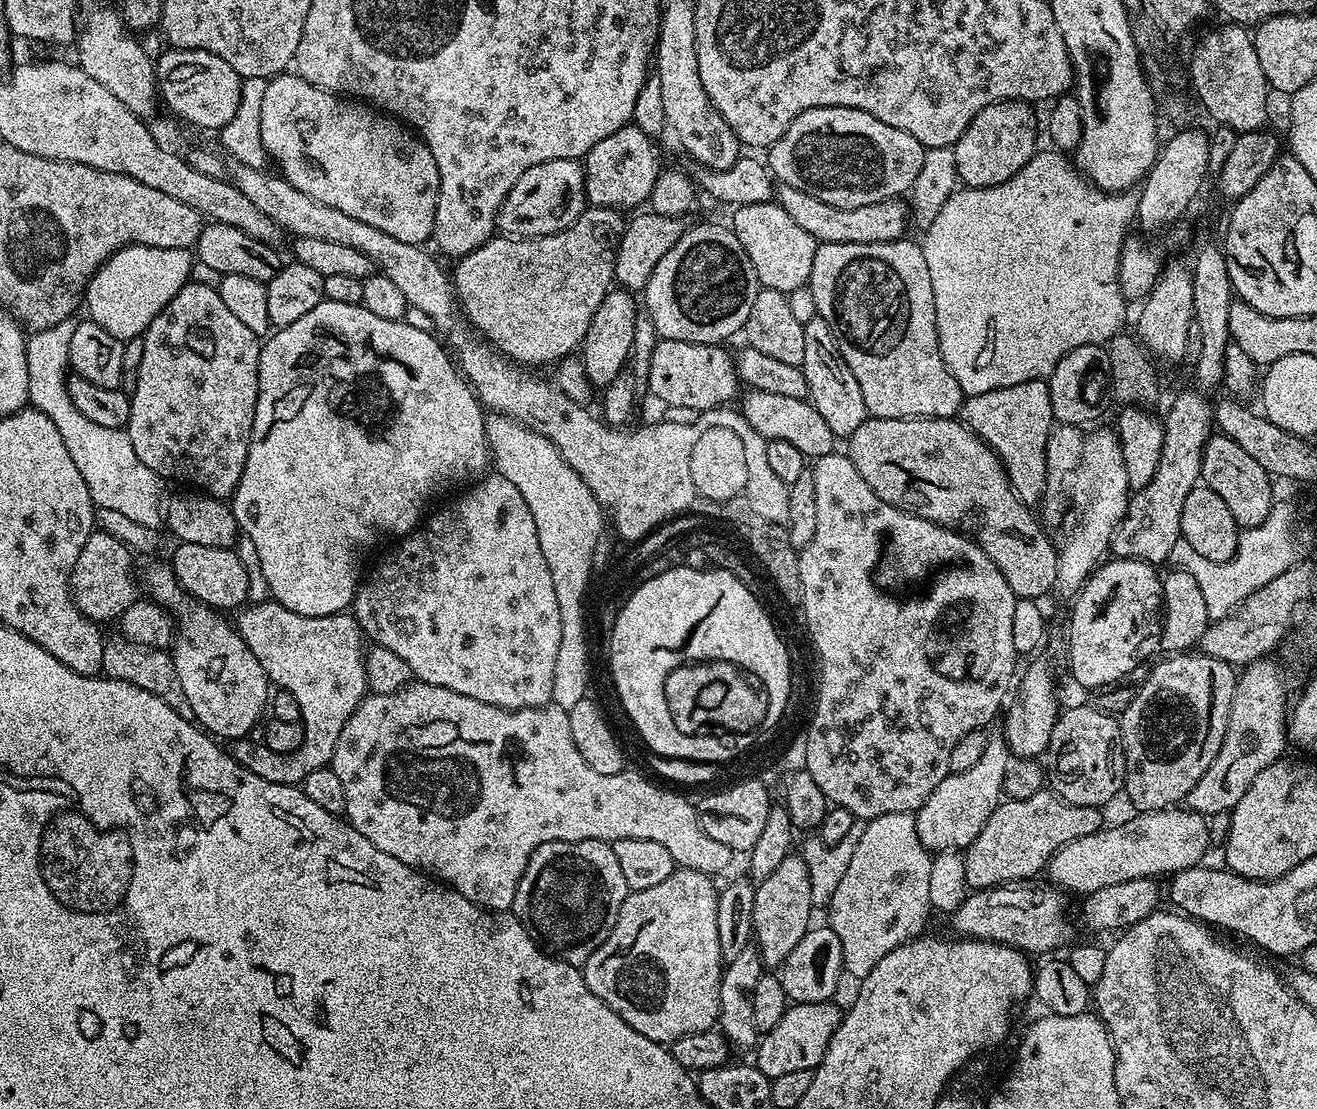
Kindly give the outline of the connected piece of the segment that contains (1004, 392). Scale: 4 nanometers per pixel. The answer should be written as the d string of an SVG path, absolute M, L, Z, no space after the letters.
M1047 379L1018 382L1018 386L1002 386L998 390L986 390L986 394L969 396L964 401L962 419L994 449L1020 501L1029 506L1039 505L1046 486L1046 446L1054 427Z

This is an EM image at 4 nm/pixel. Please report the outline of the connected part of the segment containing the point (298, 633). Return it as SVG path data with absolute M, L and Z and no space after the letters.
M269 598L249 603L240 614L240 621L235 621L234 627L239 630L246 646L250 646L254 658L258 658L260 664L296 664L298 675L316 676L316 704L305 699L300 705L304 737L298 750L290 754L279 753L271 750L263 741L256 742L247 736L231 743L232 757L244 769L258 774L258 778L266 778L266 782L303 785L306 774L314 774L314 770L331 765L342 726L346 726L350 714L354 714L368 692L364 669L365 637L355 616L347 611L333 616L294 614L294 610L286 610L286 606Z

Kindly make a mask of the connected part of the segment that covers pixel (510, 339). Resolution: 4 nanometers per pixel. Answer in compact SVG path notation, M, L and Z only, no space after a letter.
M588 206L570 227L561 232L523 238L493 235L492 239L478 246L478 250L470 250L465 256L459 257L455 261L456 269L451 269L451 287L463 315L472 322L471 327L476 327L481 332L479 335L509 361L520 366L555 365L575 353L584 343L586 330L590 330L590 318L594 318L594 310L602 306L602 298L606 298L613 287L616 279L616 251L625 223L623 211Z

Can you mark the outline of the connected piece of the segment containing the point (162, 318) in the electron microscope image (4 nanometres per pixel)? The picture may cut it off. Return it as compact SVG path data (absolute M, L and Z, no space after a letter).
M195 282L185 284L182 290L178 290L178 294L174 294L171 302L156 315L154 322L150 322L143 338L142 366L138 366L138 382L130 394L132 401L130 402L130 418L126 429L130 442L134 442L134 454L138 454L138 458L142 458L142 462L146 462L146 466L150 466L150 470L154 470L157 476L165 481L189 480L196 487L193 489L199 490L201 493L221 498L231 497L233 490L242 478L242 470L246 466L246 458L250 450L254 410L258 402L258 366L260 365L261 341L245 323L241 323L241 320L237 319L232 311L229 311L229 307L222 302L215 287Z

